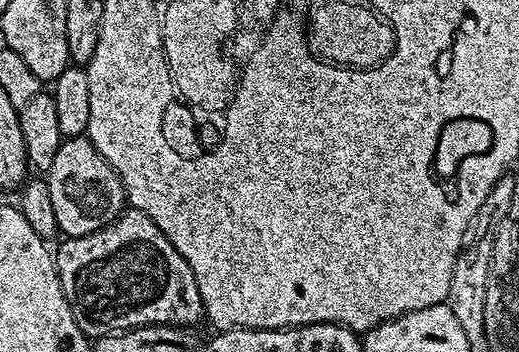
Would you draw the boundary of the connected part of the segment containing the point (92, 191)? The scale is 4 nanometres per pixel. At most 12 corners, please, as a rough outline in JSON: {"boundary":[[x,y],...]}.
{"boundary":[[85,135],[48,180],[58,231],[88,235],[127,208],[122,180]]}

